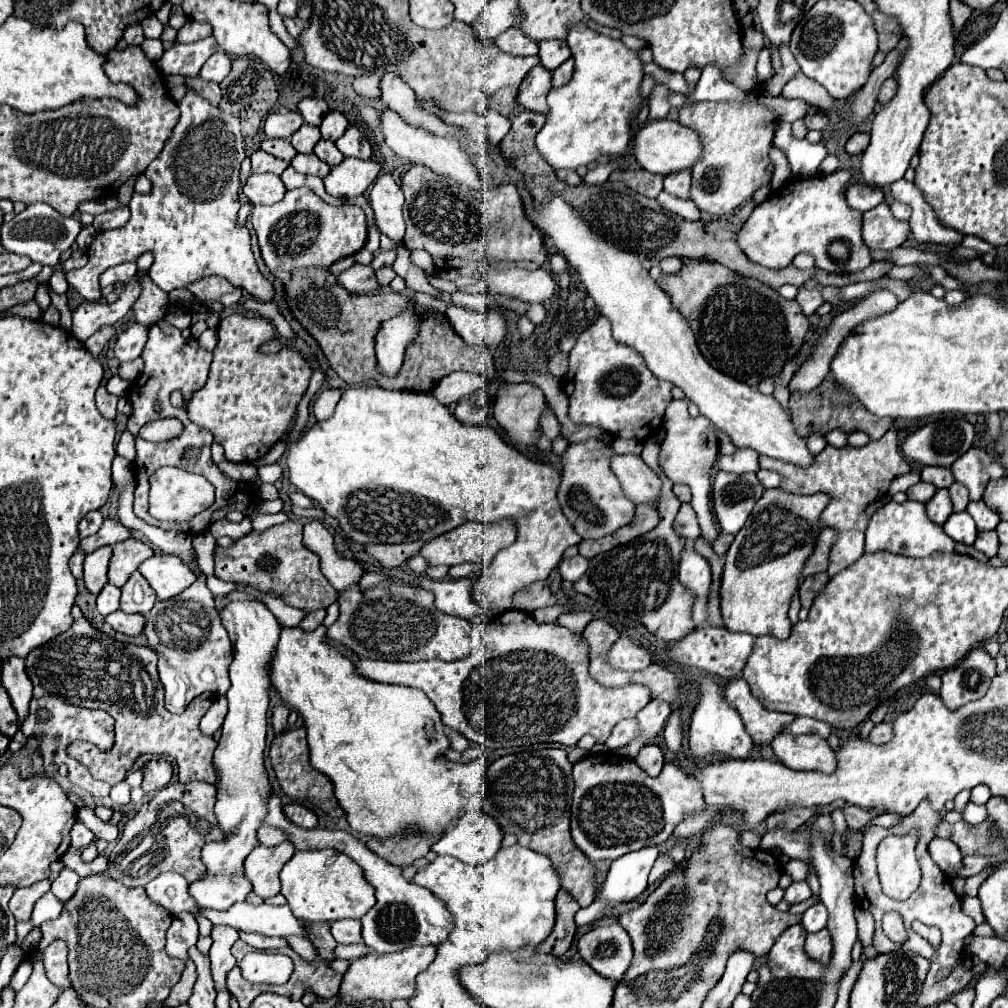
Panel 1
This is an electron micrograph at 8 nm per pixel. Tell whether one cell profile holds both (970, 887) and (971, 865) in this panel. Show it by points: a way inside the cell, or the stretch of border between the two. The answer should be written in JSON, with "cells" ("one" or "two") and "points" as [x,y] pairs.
{"cells":"two","points":[[966,878],[973,877],[974,875],[981,873],[988,866],[993,866]]}

